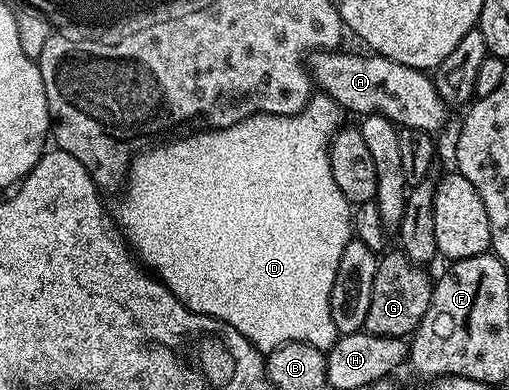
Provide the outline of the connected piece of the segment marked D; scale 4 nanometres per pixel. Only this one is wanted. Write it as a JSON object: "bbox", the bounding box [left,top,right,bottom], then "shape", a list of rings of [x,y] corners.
{"bbox":[114,94,354,354],"shape":[[[316,94],[303,110],[293,116],[259,112],[257,116],[246,118],[234,126],[196,130],[153,146],[139,153],[132,161],[126,177],[126,187],[122,192],[124,197],[121,198],[116,212],[114,211],[124,239],[145,269],[151,270],[156,279],[162,281],[190,310],[234,326],[238,334],[246,337],[264,354],[273,352],[286,342],[306,342],[315,348],[329,350],[338,337],[334,318],[330,316],[330,292],[334,290],[334,274],[338,274],[342,250],[346,250],[349,240],[354,236],[354,208],[342,194],[342,190],[338,190],[338,182],[334,182],[328,153],[333,134],[342,127],[340,116],[342,117],[342,109],[339,104],[335,104],[328,96]]]}

